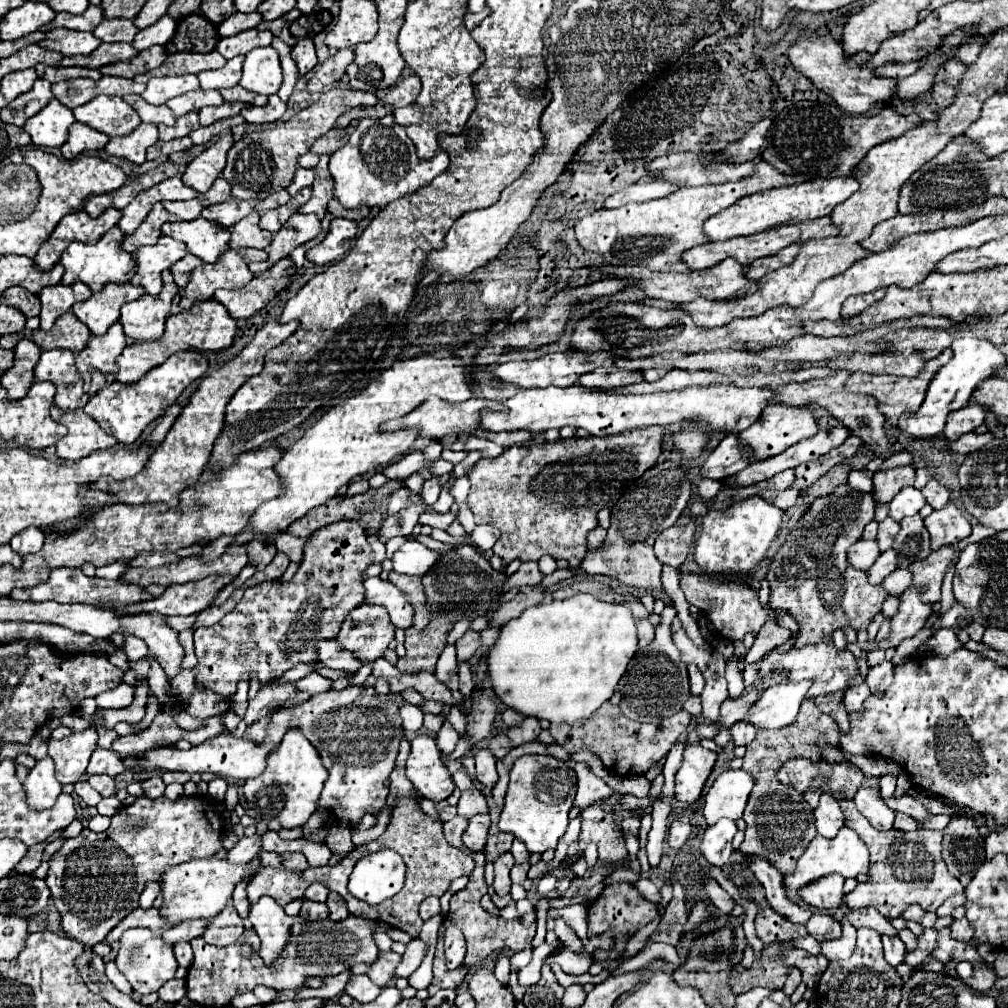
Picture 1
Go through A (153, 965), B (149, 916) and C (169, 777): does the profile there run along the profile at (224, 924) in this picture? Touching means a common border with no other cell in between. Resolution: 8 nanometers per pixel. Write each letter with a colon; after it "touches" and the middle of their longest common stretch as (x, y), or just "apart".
A: apart
B: apart
C: apart

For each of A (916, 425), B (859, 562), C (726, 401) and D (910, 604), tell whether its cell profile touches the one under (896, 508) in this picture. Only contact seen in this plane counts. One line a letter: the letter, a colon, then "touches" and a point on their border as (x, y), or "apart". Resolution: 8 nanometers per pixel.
A: apart
B: apart
C: apart
D: apart

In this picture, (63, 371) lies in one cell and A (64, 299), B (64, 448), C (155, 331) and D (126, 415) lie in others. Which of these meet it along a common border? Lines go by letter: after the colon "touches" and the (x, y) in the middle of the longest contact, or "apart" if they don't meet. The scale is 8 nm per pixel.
A: apart
B: touches (66, 410)
C: apart
D: touches (89, 399)

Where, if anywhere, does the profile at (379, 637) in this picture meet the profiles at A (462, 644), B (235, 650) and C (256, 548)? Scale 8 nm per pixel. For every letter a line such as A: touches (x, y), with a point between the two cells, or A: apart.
A: apart
B: touches (345, 618)
C: apart

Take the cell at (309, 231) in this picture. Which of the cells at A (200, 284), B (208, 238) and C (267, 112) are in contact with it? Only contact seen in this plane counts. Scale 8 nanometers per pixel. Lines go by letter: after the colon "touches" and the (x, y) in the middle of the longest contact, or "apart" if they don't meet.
A: touches (256, 261)
B: apart
C: apart

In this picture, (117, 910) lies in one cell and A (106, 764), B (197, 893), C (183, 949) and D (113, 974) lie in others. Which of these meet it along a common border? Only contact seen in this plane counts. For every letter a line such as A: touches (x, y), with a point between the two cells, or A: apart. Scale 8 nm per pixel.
A: apart
B: touches (183, 862)
C: apart
D: apart

